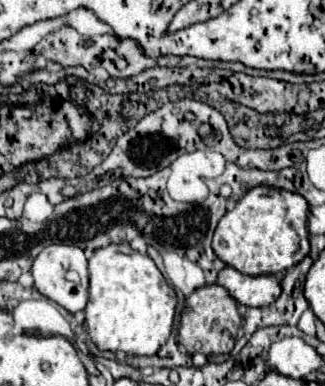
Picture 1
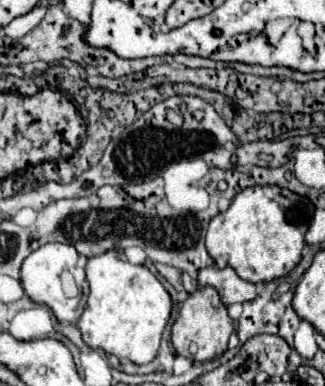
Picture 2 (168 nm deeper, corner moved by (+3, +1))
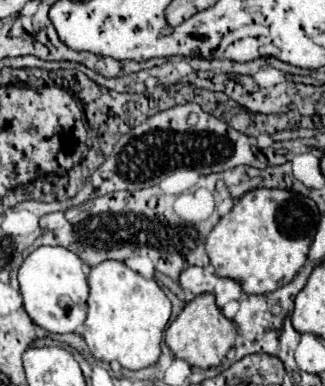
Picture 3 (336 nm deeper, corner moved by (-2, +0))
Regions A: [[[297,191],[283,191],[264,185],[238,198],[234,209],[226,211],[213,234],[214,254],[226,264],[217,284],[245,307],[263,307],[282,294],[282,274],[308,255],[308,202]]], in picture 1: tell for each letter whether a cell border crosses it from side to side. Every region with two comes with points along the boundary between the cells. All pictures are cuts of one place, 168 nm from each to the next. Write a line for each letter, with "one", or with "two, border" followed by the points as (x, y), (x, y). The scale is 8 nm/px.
A: two, border (226, 265), (248, 275), (260, 275), (262, 273), (279, 275)

